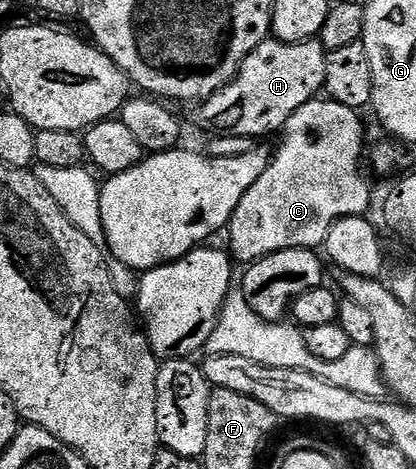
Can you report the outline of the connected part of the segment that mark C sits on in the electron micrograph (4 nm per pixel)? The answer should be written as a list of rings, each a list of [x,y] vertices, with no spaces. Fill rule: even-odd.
[[[314,99],[303,103],[303,107],[299,107],[299,111],[295,111],[295,115],[291,115],[291,119],[284,128],[283,138],[285,142],[277,149],[277,154],[272,154],[269,166],[263,171],[263,175],[259,175],[259,179],[247,191],[247,195],[243,195],[243,199],[239,199],[239,207],[235,207],[233,217],[227,226],[227,234],[229,233],[229,245],[232,256],[238,262],[252,263],[263,259],[267,255],[271,255],[275,251],[287,251],[288,249],[311,249],[316,250],[318,247],[324,246],[325,237],[331,231],[331,227],[341,217],[360,217],[368,214],[369,209],[369,181],[365,178],[365,173],[361,170],[361,148],[365,145],[365,129],[361,126],[362,114],[358,110],[351,107],[343,107],[343,103],[331,101],[328,99]]]

